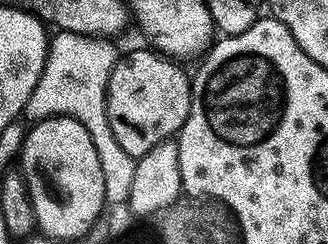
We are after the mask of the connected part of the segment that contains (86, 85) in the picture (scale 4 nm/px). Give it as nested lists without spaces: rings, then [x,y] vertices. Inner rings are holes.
[[[66,30],[57,31],[49,39],[47,62],[44,64],[38,85],[30,94],[22,113],[27,123],[47,120],[54,116],[68,116],[86,127],[90,142],[98,154],[102,165],[102,186],[104,198],[109,205],[127,205],[130,198],[130,185],[134,182],[134,166],[137,157],[122,150],[114,130],[110,130],[109,116],[105,110],[105,94],[108,92],[109,76],[118,59],[115,44],[107,37],[80,35]]]

